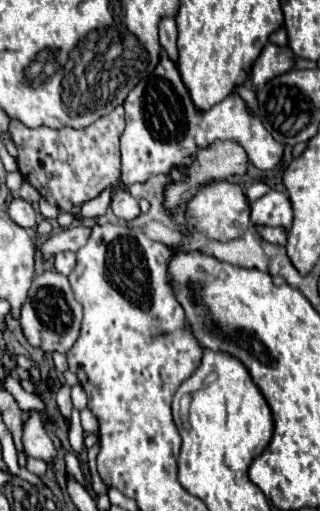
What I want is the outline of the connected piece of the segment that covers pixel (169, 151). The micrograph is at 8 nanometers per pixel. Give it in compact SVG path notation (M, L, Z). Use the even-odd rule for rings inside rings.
M162 52L162 60L156 66L156 70L152 72L152 78L146 84L138 84L128 94L128 98L124 102L124 110L126 110L126 130L124 130L122 140L120 140L124 186L136 184L136 182L144 184L154 174L170 174L174 170L184 174L188 170L188 166L196 160L198 150L210 146L216 140L232 140L232 142L240 144L246 150L250 164L254 164L258 170L272 170L282 160L282 154L284 154L284 144L278 144L270 136L270 132L266 132L262 120L258 116L250 114L248 104L236 92L226 96L222 102L218 102L210 110L204 110L204 112L196 110L194 102L190 100L190 94L186 92L186 84L182 84L182 78L180 78L176 64L168 60L166 52Z

